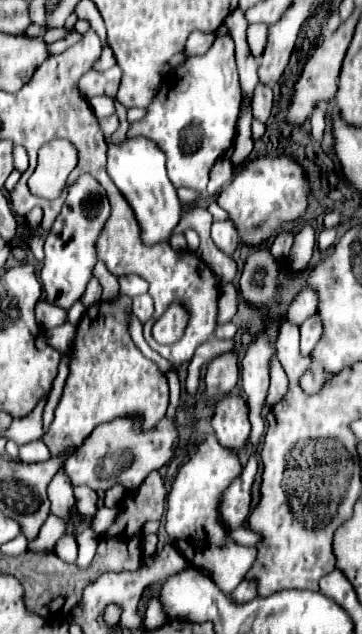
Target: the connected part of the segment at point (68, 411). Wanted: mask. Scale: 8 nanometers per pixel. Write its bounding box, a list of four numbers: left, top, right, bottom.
[43,294,169,456]

